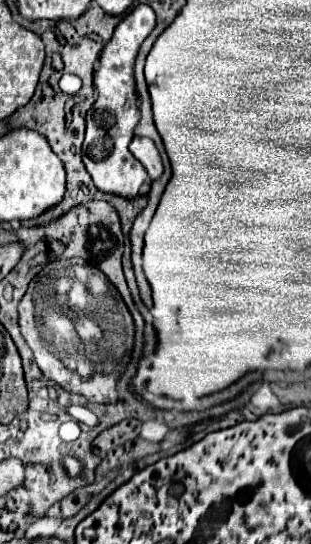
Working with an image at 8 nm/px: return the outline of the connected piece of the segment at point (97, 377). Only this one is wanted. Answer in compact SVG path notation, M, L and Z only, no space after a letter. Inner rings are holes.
M74 258L50 260L42 268L42 272L34 276L34 280L30 284L32 284L32 288L24 294L24 298L18 304L18 324L20 324L20 332L26 340L26 344L34 352L34 358L36 358L42 374L48 376L50 380L54 380L56 384L60 384L64 390L82 394L88 402L96 402L96 404L118 402L116 384L120 380L120 374L126 370L126 366L132 358L134 320L132 320L128 306L120 298L116 286L98 268L84 264L80 260L74 260ZM58 320L64 322L64 326L56 326ZM38 330L48 344L56 346L52 350L54 354L48 350L48 346L40 338Z

